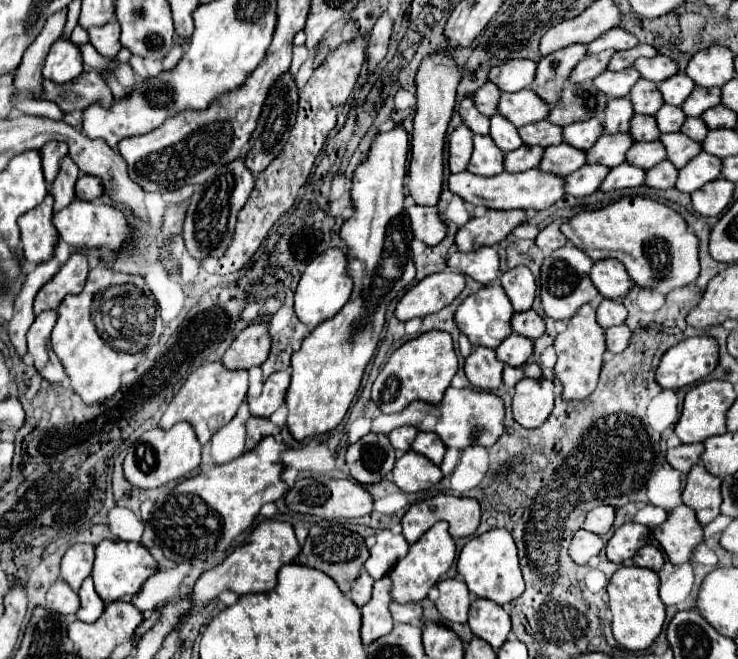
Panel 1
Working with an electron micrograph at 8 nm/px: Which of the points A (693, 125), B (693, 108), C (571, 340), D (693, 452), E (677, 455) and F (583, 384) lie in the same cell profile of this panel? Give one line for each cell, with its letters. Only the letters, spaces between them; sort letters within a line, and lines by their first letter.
A
B
C F
D E

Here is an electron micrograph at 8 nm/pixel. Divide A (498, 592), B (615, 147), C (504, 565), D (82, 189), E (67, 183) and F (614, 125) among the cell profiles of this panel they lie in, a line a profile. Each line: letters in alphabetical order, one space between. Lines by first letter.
A C
B
D
E
F

